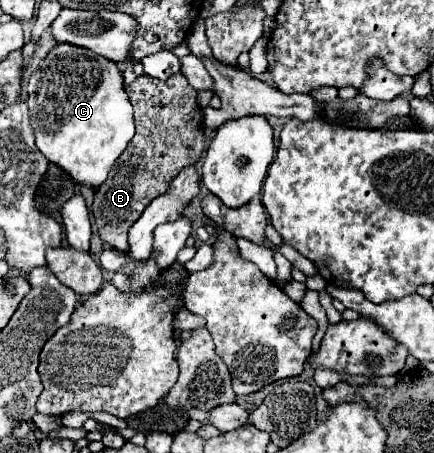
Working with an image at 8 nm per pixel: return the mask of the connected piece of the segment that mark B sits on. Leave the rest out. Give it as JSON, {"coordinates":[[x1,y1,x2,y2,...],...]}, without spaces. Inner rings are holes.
{"coordinates":[[179,72,169,80,157,80,143,74,125,90,135,108,137,132,123,156,115,162,115,168,111,168,111,176,95,190,91,206,99,236,121,254,129,252,129,228,145,206,167,190,169,180,175,178,175,172,179,172,191,156,201,156,205,150,203,112,197,104,197,90,189,86,187,78]]}

